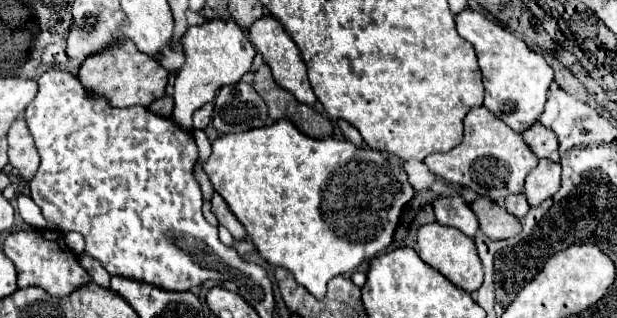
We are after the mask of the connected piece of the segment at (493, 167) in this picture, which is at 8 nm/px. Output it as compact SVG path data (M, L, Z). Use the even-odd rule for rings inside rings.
M485 106L473 108L465 120L465 136L459 146L445 154L431 154L425 158L427 168L445 178L447 182L461 184L473 188L473 170L475 170L475 192L483 198L501 200L509 194L523 192L523 180L525 176L537 166L537 156L531 152L531 148L523 142L521 134L513 132L505 122L495 118ZM475 162L475 164L473 164Z

